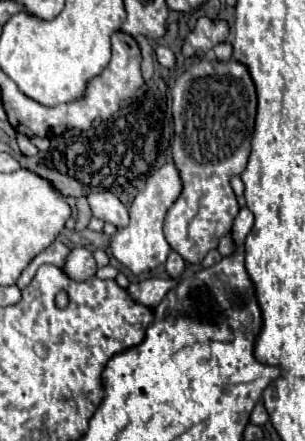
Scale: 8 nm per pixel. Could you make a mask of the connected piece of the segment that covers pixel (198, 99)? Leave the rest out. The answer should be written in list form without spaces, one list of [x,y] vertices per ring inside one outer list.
[[[201,59],[201,61],[195,61],[189,69],[185,69],[183,75],[177,77],[175,81],[175,87],[173,87],[173,121],[175,121],[175,137],[173,137],[173,161],[181,173],[181,179],[183,179],[183,193],[181,197],[173,203],[173,207],[167,211],[167,217],[165,217],[165,239],[167,243],[171,245],[173,251],[181,253],[181,257],[187,261],[187,263],[193,263],[193,265],[199,265],[203,261],[203,257],[211,251],[211,249],[217,249],[217,243],[223,235],[227,235],[233,227],[233,219],[237,217],[239,213],[239,203],[237,203],[237,197],[235,197],[235,191],[231,187],[231,177],[239,177],[243,171],[245,171],[245,165],[247,165],[247,159],[249,159],[249,153],[251,153],[251,135],[253,135],[253,121],[255,121],[255,111],[257,111],[257,95],[255,95],[255,87],[253,87],[253,81],[247,73],[247,67],[237,63],[237,61],[227,61],[227,63],[219,63],[219,61],[207,61],[207,59]]]

